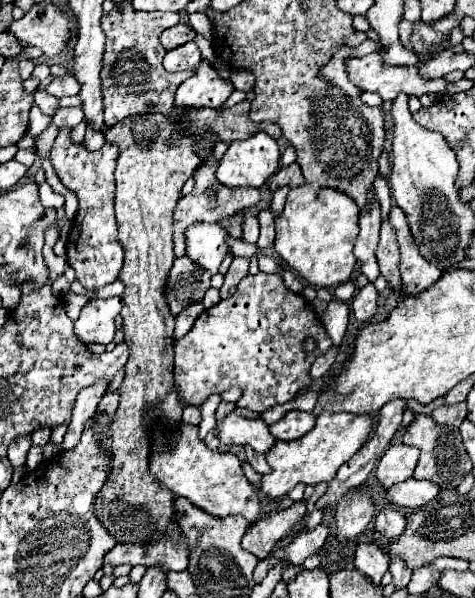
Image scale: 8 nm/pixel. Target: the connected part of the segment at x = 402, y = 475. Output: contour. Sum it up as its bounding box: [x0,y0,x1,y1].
[376,444,420,488]

